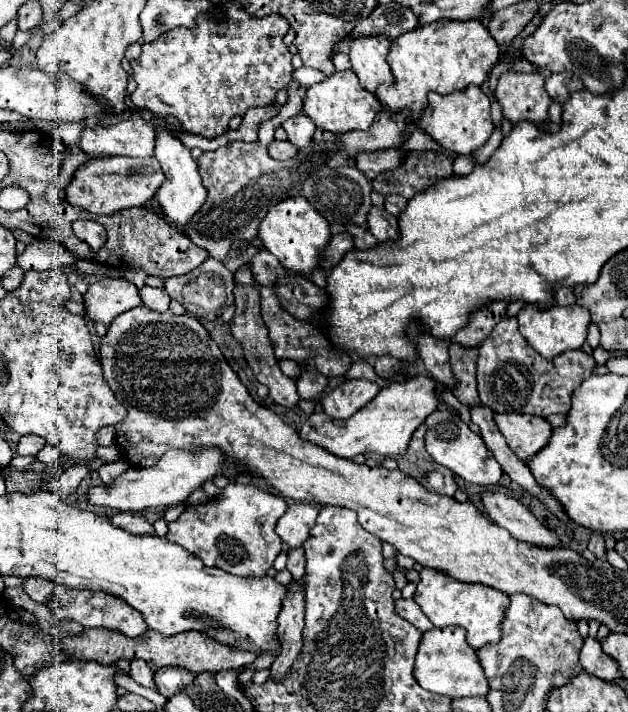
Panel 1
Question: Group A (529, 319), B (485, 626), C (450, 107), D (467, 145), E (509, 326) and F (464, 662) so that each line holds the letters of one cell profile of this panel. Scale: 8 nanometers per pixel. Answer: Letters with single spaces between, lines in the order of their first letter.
A
B
C D
E
F

